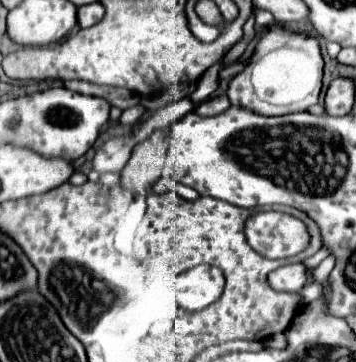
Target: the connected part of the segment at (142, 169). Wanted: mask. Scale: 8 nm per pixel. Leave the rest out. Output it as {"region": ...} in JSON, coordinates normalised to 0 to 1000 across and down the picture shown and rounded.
{"region":[[[430,359],[413,387],[390,392],[374,409],[362,448],[340,470],[340,508],[374,525],[379,536],[413,541],[430,503],[441,503],[458,475],[475,425],[469,414],[475,414],[475,392],[463,381],[463,365]]]}

